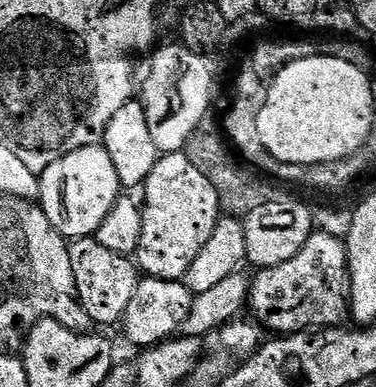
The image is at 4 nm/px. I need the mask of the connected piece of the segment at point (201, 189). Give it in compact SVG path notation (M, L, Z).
M185 151L159 155L152 174L144 185L146 204L142 208L140 246L136 264L146 276L161 280L181 280L188 266L196 262L196 254L204 250L212 230L216 230L222 207L212 182L192 166Z

